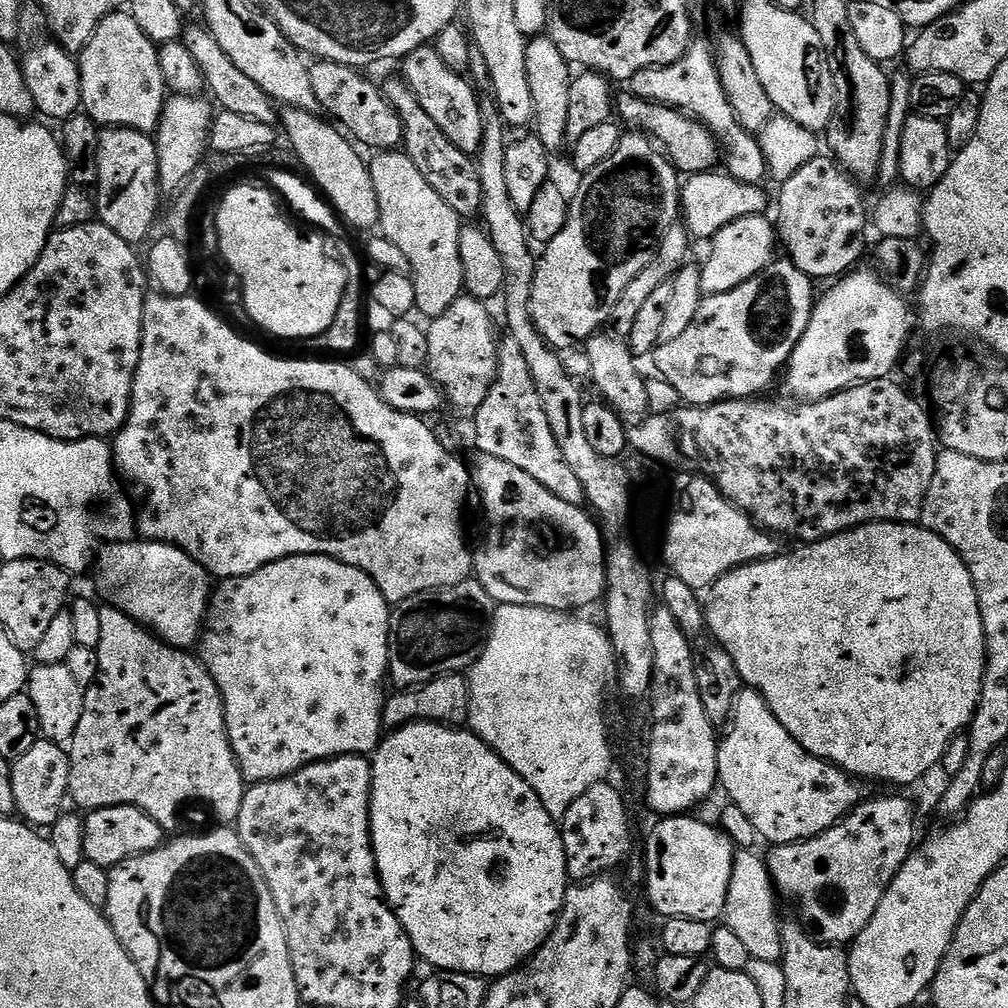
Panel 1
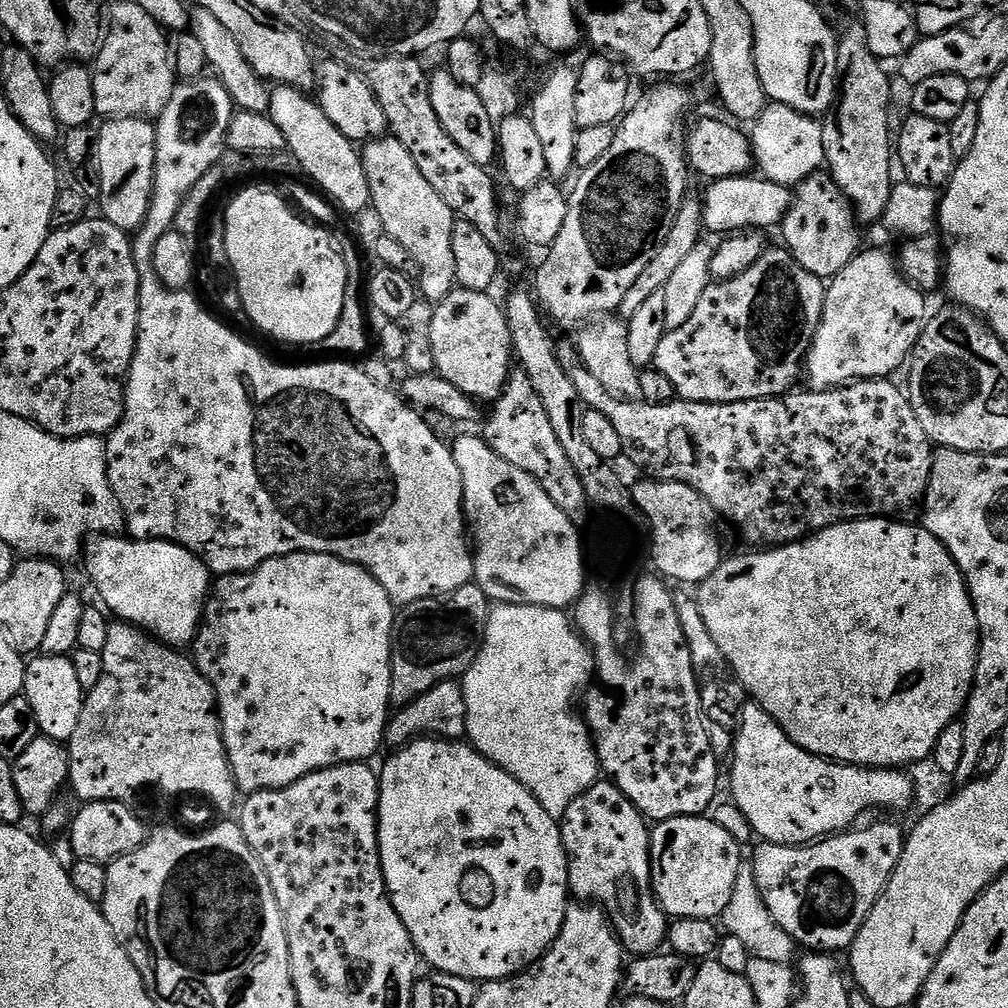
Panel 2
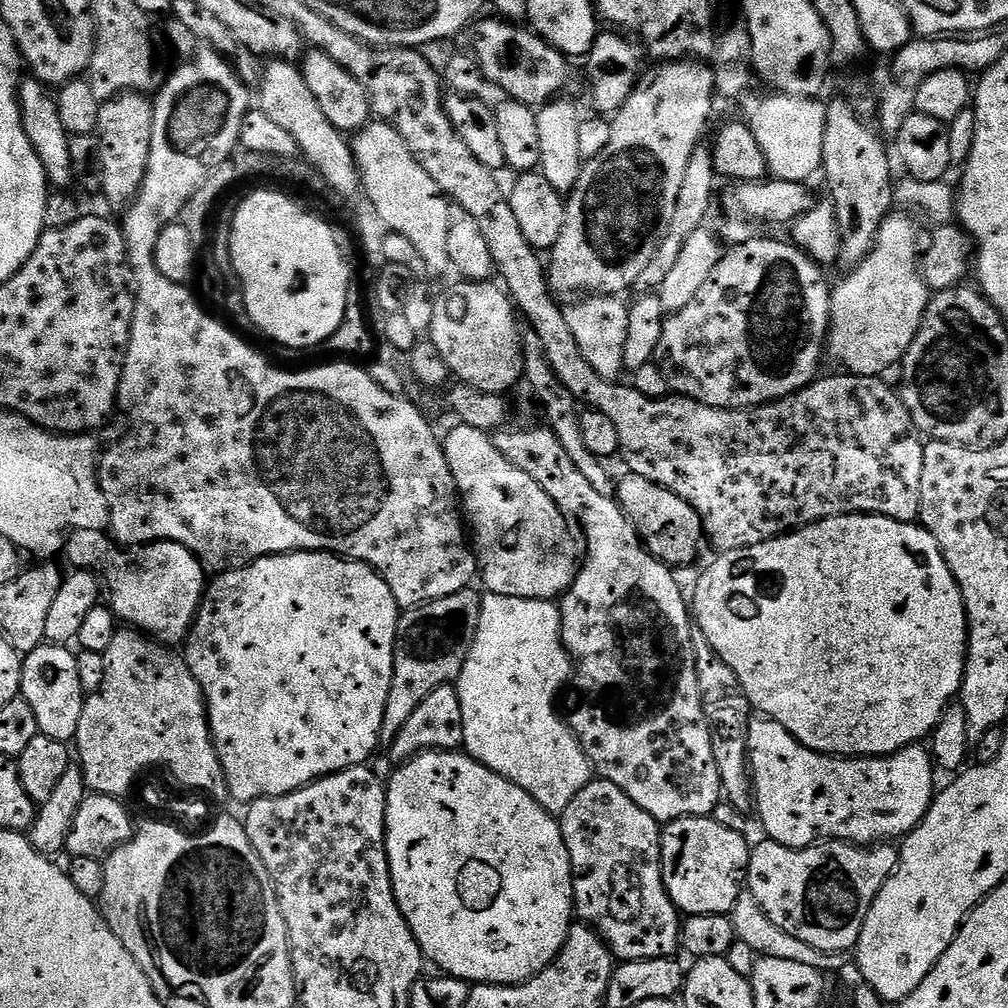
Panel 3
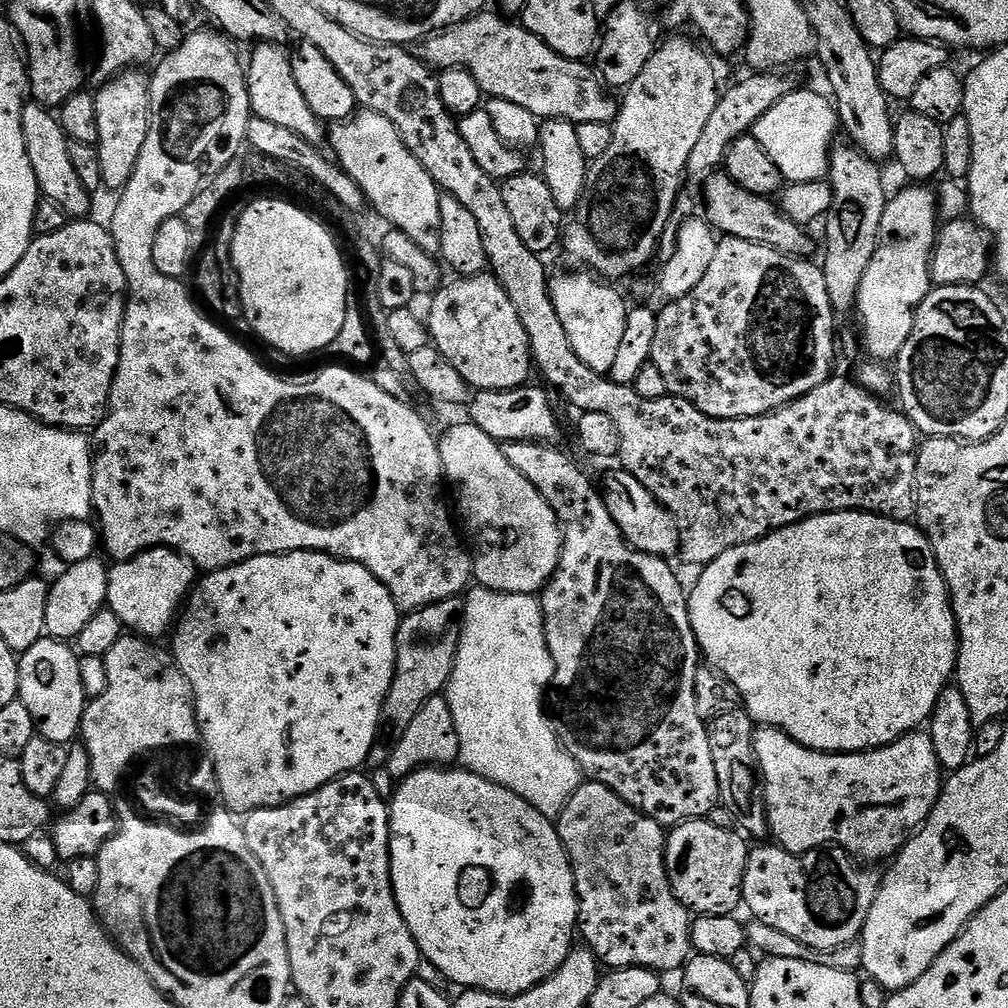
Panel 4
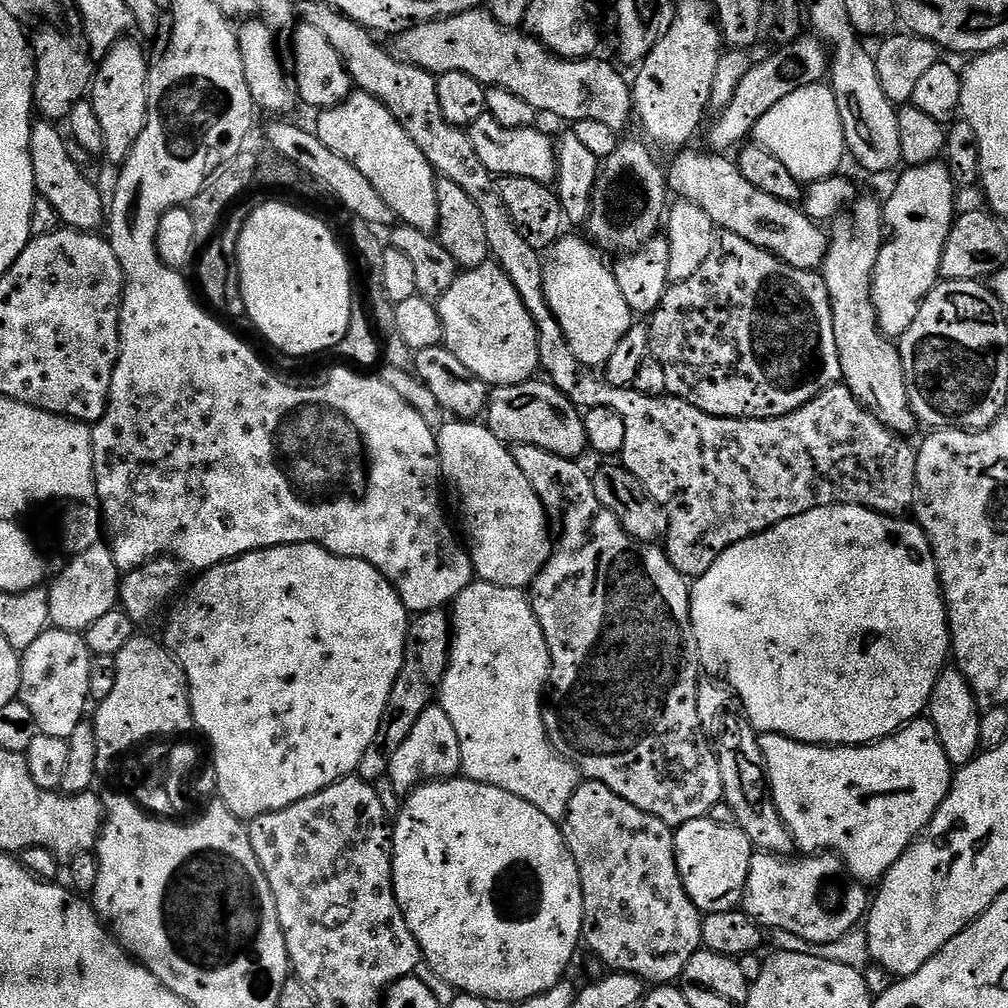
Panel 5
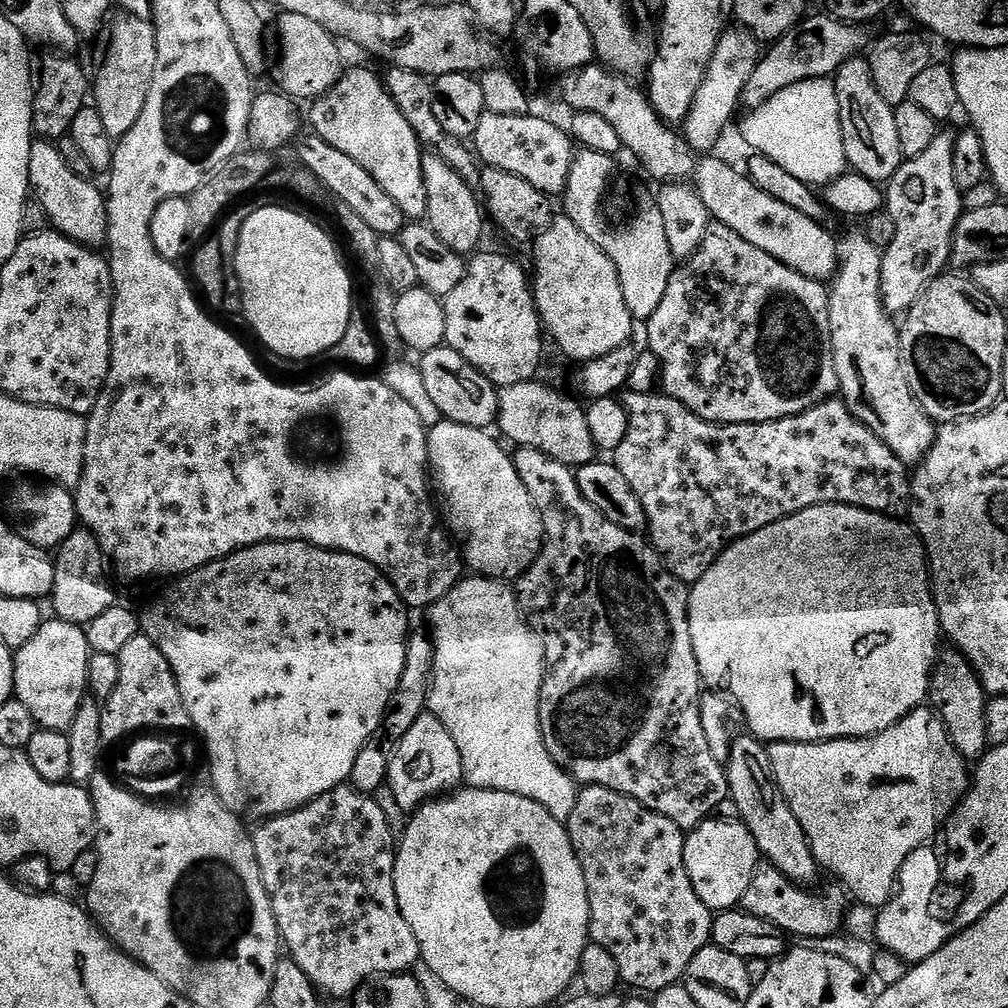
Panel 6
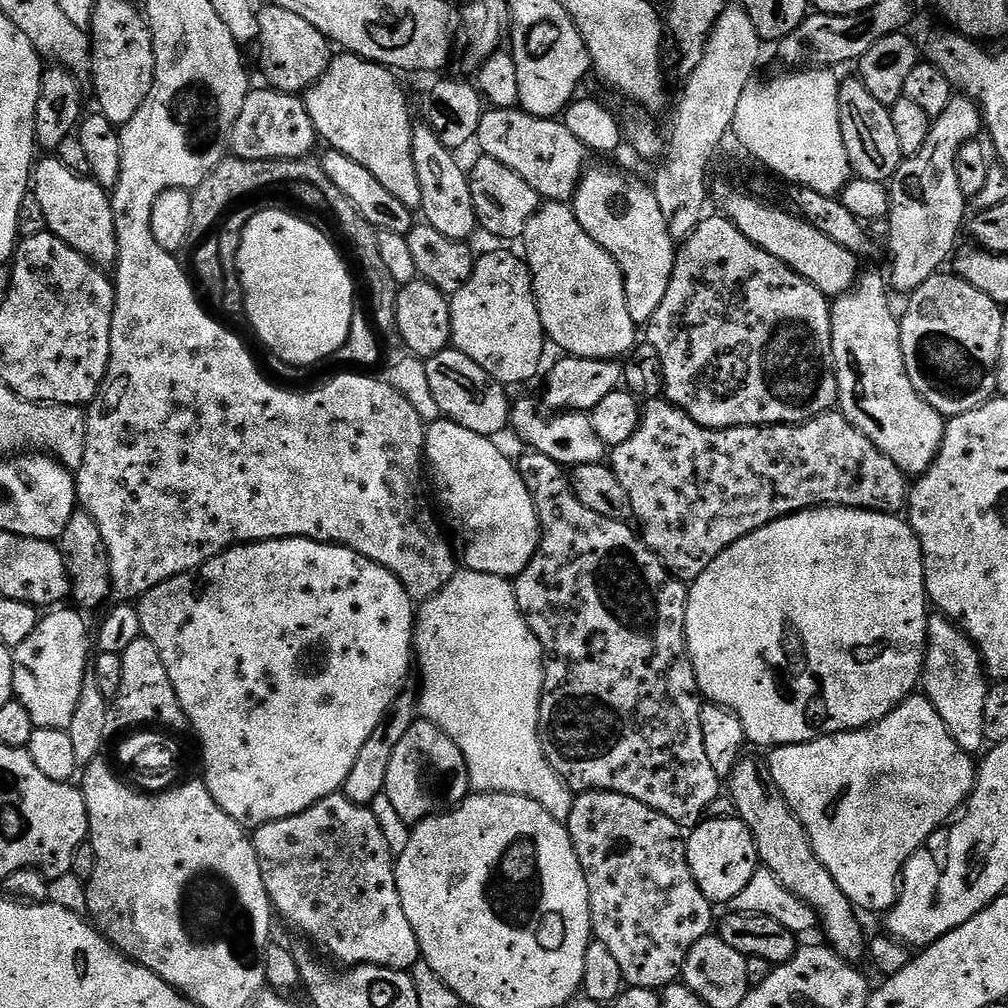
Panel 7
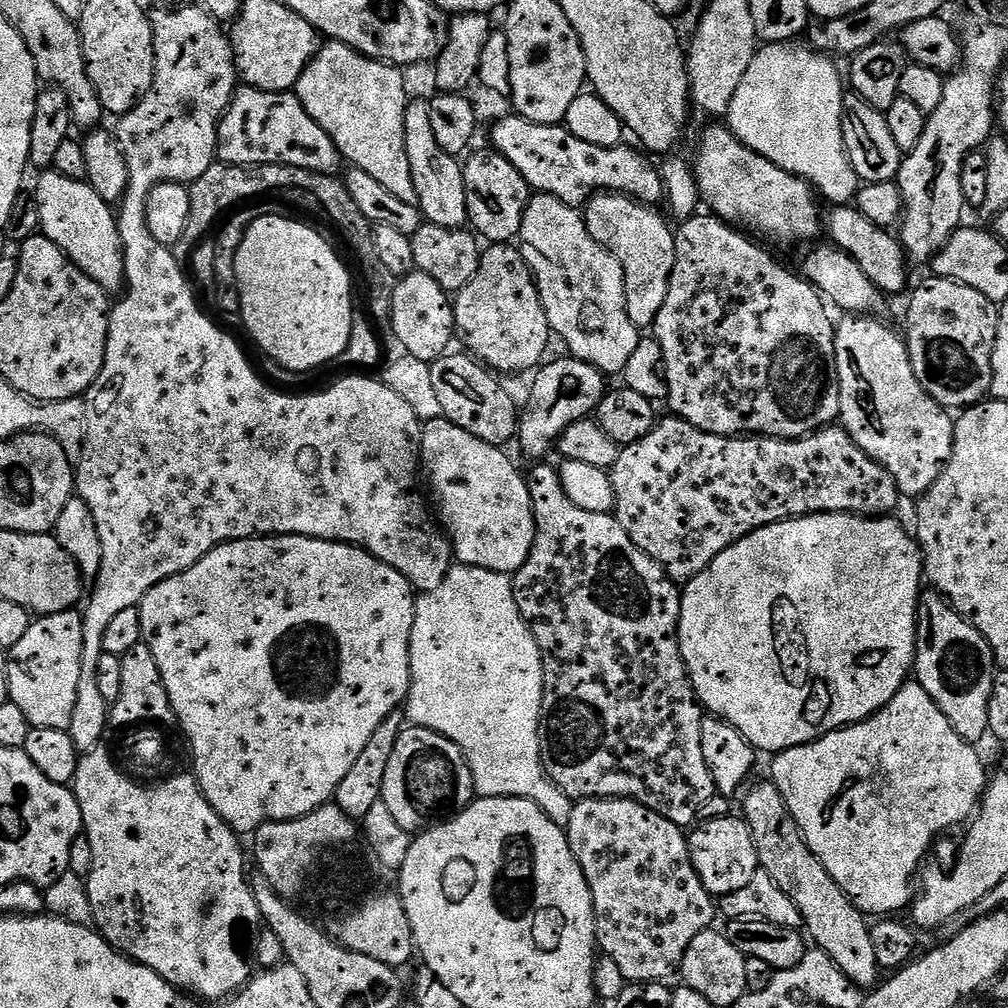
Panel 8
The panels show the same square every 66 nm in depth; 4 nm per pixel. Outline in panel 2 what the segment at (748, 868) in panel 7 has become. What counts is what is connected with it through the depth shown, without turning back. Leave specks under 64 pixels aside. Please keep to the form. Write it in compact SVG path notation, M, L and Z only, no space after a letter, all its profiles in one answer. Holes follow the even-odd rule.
M707 815L683 816L661 820L651 829L652 834L652 889L656 901L664 907L669 918L702 918L715 921L723 917L726 906L734 894L734 882L742 867L742 846Z

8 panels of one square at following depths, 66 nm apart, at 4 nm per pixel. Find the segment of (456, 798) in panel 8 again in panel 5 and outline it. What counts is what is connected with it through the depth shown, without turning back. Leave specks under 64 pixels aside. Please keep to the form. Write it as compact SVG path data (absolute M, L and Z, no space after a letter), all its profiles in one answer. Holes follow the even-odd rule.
M430 706L422 710L422 718L418 718L418 722L414 722L414 730L410 730L410 738L406 738L406 742L398 746L398 754L390 758L386 780L392 783L394 791L407 794L425 782L446 780L459 772L460 747L458 734L454 734L454 722L450 722L444 708Z

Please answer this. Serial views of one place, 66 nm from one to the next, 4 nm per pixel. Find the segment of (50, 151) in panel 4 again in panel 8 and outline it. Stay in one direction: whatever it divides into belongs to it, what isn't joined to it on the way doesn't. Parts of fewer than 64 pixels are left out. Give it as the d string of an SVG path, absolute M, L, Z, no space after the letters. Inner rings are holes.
M44 170L39 173L40 181L36 184L34 195L38 202L38 218L40 232L50 238L102 290L116 294L124 287L124 243L118 234L118 222L113 205L108 204L92 187L82 180L66 178L54 170Z

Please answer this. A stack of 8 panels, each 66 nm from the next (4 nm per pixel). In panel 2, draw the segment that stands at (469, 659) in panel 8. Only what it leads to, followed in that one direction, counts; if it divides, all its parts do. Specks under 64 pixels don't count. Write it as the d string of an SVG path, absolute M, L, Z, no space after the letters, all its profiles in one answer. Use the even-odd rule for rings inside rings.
M497 603L489 611L486 634L476 661L462 677L467 743L506 770L506 774L522 782L522 786L542 802L542 810L557 822L566 814L570 802L597 784L601 775L600 760L596 757L596 745L592 742L588 725L579 715L572 716L572 699L576 691L586 687L588 679L593 679L594 657L573 621L564 616L567 615L558 608Z

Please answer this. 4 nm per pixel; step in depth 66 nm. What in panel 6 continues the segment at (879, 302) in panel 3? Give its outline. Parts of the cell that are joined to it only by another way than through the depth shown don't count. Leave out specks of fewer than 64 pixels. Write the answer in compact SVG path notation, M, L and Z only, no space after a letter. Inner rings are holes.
M941 131L930 142L926 154L918 154L905 159L900 169L892 175L892 179L886 184L886 212L892 215L896 223L896 233L892 241L882 252L880 265L882 266L882 294L884 295L884 307L889 313L907 313L908 309L916 305L916 300L924 293L925 288L949 267L952 254L952 235L956 224L962 215L962 193L954 182L954 150L955 135L950 131Z

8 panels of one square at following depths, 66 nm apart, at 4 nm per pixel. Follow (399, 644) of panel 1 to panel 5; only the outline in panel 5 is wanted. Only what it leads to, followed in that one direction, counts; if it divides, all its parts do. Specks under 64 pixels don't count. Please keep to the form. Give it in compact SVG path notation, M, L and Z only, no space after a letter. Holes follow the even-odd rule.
M447 611L421 612L411 617L402 670L394 682L394 690L390 690L390 698L386 702L386 710L378 726L378 734L374 734L374 742L370 742L366 754L362 754L362 762L358 762L355 770L355 775L361 780L376 784L387 777L390 758L394 758L394 754L398 754L398 746L402 746L402 742L410 738L414 722L422 718L422 710L426 710L437 699L439 686L448 669L448 654L451 651L452 622Z

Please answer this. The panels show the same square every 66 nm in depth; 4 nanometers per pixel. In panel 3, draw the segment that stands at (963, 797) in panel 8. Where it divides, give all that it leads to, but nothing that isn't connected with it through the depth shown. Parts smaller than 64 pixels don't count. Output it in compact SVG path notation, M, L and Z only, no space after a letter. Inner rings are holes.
M752 718L748 721L748 767L754 812L760 815L763 835L787 848L808 848L826 840L847 840L849 844L861 846L896 842L919 826L934 799L934 761L923 743L911 744L889 756L823 756L799 744L785 728L778 726L778 722L770 718Z

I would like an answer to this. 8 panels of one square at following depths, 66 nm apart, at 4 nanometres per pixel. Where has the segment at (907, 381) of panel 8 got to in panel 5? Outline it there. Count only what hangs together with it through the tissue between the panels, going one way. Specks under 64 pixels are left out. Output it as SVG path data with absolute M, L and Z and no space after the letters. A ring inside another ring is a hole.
M857 195L852 203L837 214L827 229L828 249L824 255L822 275L826 282L826 290L830 294L830 306L834 318L834 342L838 342L838 358L843 383L854 394L857 402L867 412L874 414L880 424L886 425L894 434L908 434L918 428L916 415L906 394L906 378L902 370L902 358L899 347L880 330L876 321L876 307L872 302L872 279L878 262L878 254L886 239L886 225L881 201L872 196Z

